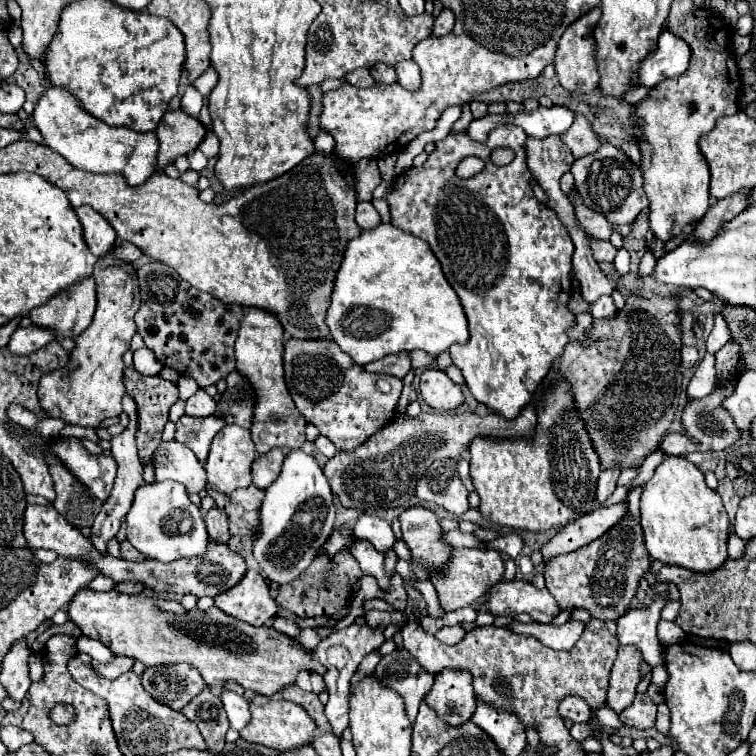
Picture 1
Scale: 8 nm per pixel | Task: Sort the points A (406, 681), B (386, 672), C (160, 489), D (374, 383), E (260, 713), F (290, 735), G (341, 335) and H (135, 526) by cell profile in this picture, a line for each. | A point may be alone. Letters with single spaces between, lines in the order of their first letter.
A B
C H
D
E F
G

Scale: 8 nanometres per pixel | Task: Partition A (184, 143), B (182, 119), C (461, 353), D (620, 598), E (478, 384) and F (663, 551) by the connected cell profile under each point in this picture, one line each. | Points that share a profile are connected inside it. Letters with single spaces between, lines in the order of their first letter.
A B
C E
D
F

